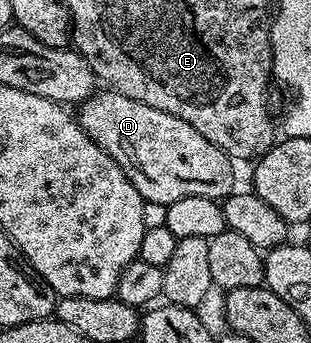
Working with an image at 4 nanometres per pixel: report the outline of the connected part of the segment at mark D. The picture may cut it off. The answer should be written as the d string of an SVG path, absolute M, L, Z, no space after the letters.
M98 90L82 101L76 112L76 119L86 131L87 138L103 148L116 162L116 166L120 166L120 170L128 174L128 182L132 182L132 186L140 190L147 205L165 206L172 202L180 202L180 198L201 196L221 201L235 191L235 165L230 157L224 150L220 150L220 146L208 142L208 138L204 138L200 130L192 130L192 126L188 126L184 118L164 114L164 110L156 110L156 106L144 106L144 102L136 102L113 90Z

